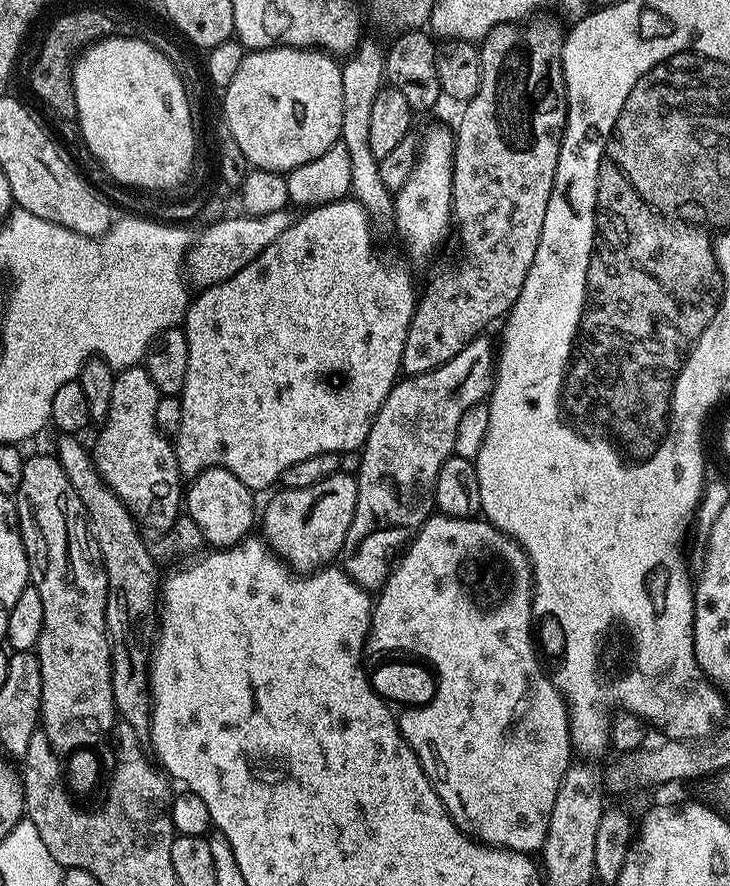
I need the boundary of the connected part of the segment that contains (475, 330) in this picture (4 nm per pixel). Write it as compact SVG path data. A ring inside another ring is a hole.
M540 24L528 36L528 57L524 64L519 64L514 57L508 56L512 47L516 44L516 36L512 32L501 31L497 40L488 38L483 41L480 61L482 62L482 82L478 94L474 94L472 100L463 105L464 113L460 116L460 125L454 128L454 153L452 155L452 211L455 225L460 226L460 238L464 242L464 248L472 257L464 264L464 269L457 276L448 276L437 284L432 284L419 297L416 313L412 315L412 324L406 334L406 346L402 350L401 369L408 374L419 374L429 372L432 368L441 368L450 358L459 354L467 344L475 340L477 336L485 331L487 324L492 324L496 319L507 317L508 312L518 302L522 294L522 286L526 282L526 274L530 274L530 266L534 262L534 254L538 254L538 242L542 238L542 222L546 222L546 206L550 202L550 194L554 186L554 174L558 170L558 154L560 143L564 137L564 127L568 117L568 91L564 85L564 68L560 65L560 52L562 49L562 31L556 24ZM536 72L540 79L540 96L532 97L532 80L528 75Z

